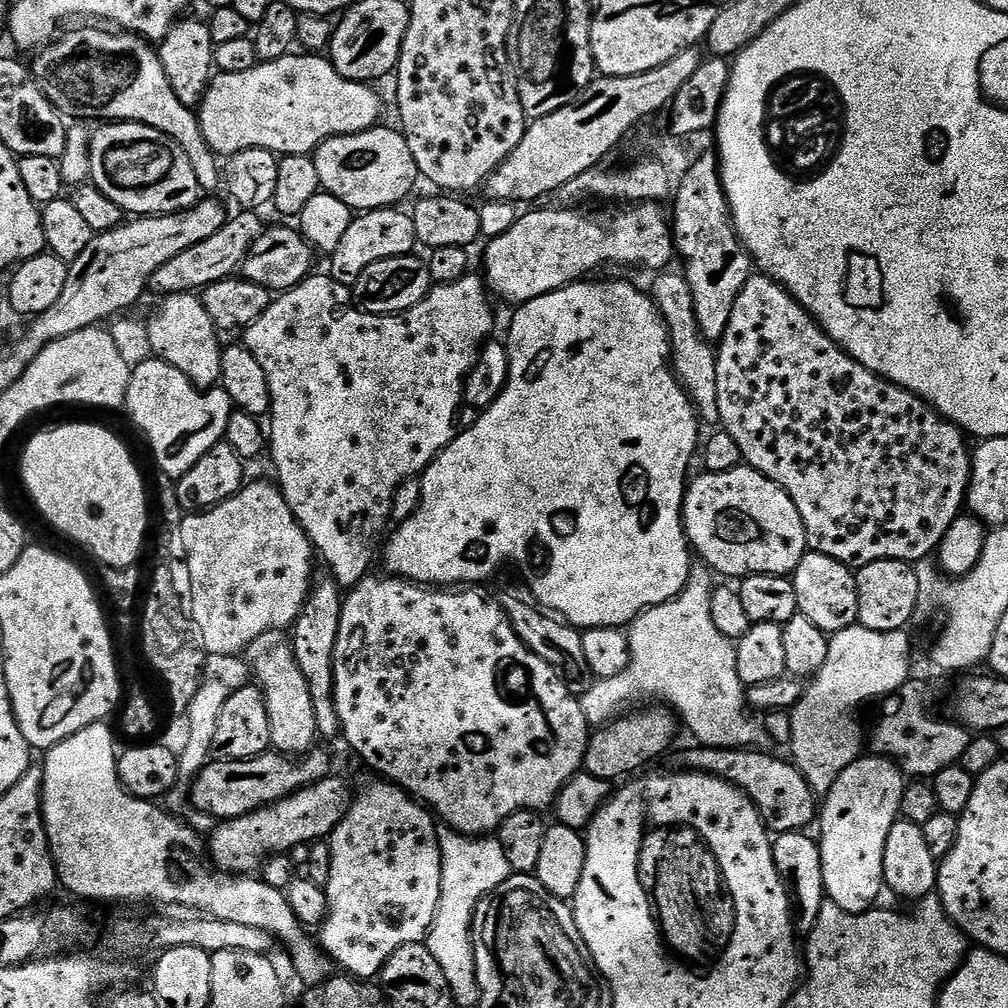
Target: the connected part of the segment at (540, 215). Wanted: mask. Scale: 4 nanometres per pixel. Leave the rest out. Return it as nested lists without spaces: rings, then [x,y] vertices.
[[[633,203],[625,207],[625,212],[612,216],[609,220],[591,220],[568,206],[545,206],[537,212],[517,215],[510,230],[489,239],[484,245],[483,279],[486,287],[497,301],[505,300],[511,306],[519,306],[534,298],[542,298],[551,292],[585,279],[587,272],[600,268],[603,264],[633,264],[636,268],[667,269],[674,260],[672,226],[670,216],[659,203]]]

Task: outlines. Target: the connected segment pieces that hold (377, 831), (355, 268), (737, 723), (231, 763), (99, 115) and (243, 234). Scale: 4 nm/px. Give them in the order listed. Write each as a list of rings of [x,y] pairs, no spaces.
[[[383,778],[373,781],[355,793],[352,807],[331,834],[328,916],[318,929],[318,943],[324,955],[333,965],[341,964],[349,977],[365,982],[379,977],[394,950],[427,941],[442,894],[442,854],[433,813],[398,785]]]
[[[399,207],[376,208],[372,212],[361,212],[350,222],[350,230],[338,242],[338,250],[330,253],[332,269],[330,275],[339,284],[355,286],[362,270],[366,266],[374,266],[374,262],[382,262],[382,258],[398,258],[399,256],[413,255],[417,247],[414,234],[414,222],[407,211]]]
[[[693,567],[686,586],[672,600],[641,612],[627,629],[628,664],[614,678],[604,680],[604,696],[624,698],[629,706],[639,696],[657,696],[673,704],[675,715],[692,731],[697,745],[705,748],[752,748],[765,743],[763,723],[750,713],[746,703],[746,686],[738,678],[736,645],[726,634],[718,634],[714,618],[710,618],[710,598],[714,587],[713,573],[707,567]]]
[[[323,746],[305,752],[299,758],[275,750],[263,752],[249,760],[217,760],[204,765],[191,781],[192,800],[204,812],[217,816],[217,821],[233,820],[291,796],[305,784],[327,780],[332,768],[332,756]]]
[[[80,26],[77,32],[68,32],[39,49],[31,61],[32,77],[38,82],[42,94],[65,117],[75,118],[80,122],[127,122],[145,124],[162,134],[166,134],[182,150],[186,150],[186,158],[190,158],[190,166],[194,166],[194,178],[198,178],[201,189],[208,194],[216,194],[222,188],[222,164],[200,129],[200,117],[195,111],[182,102],[178,102],[178,94],[170,87],[166,79],[166,70],[162,70],[159,51],[142,36],[123,30],[109,30],[104,26]]]
[[[240,210],[229,215],[228,221],[218,230],[218,234],[213,234],[211,238],[206,238],[206,242],[198,242],[198,246],[190,246],[190,250],[182,250],[182,254],[170,258],[170,262],[158,266],[158,270],[152,276],[150,285],[151,291],[160,292],[164,296],[174,296],[178,292],[196,294],[206,286],[210,286],[219,280],[227,280],[243,265],[246,254],[254,242],[266,227],[265,221],[259,220],[257,213],[252,210]]]

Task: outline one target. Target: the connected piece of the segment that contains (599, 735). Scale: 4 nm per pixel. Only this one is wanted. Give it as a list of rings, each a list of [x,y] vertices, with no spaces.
[[[652,708],[649,712],[636,712],[633,716],[624,714],[607,726],[593,731],[588,737],[583,771],[594,774],[594,778],[616,782],[619,776],[628,778],[644,770],[639,768],[644,768],[651,760],[658,759],[671,746],[672,739],[676,736],[678,720],[671,711],[668,712]]]

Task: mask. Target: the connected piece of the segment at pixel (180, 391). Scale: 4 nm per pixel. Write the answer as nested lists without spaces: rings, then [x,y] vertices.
[[[148,359],[133,367],[128,377],[126,412],[144,431],[157,466],[171,478],[185,476],[206,450],[224,440],[226,422],[233,411],[233,402],[223,388],[201,390],[165,360]]]

